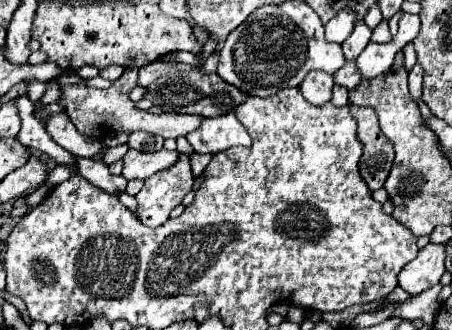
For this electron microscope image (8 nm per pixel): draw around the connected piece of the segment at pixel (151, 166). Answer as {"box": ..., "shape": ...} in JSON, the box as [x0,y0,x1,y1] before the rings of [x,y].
{"box":[123,149,177,179],"shape":[[[129,149],[123,157],[123,177],[125,179],[147,179],[149,175],[167,169],[175,163],[177,151],[157,151],[157,153],[141,153]]]}

